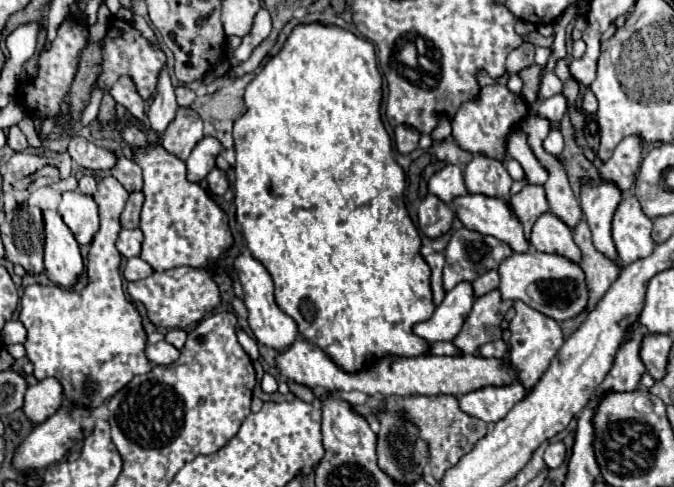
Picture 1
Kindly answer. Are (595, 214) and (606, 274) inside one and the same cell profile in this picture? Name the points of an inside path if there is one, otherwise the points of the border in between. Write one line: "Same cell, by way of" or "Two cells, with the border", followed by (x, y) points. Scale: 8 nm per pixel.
Two cells, with the border (585, 220), (590, 228), (594, 247), (602, 255), (613, 260), (615, 264), (621, 265)

